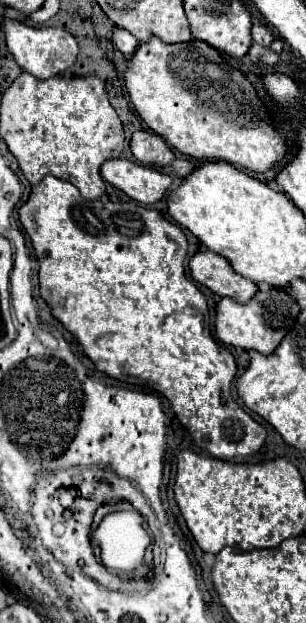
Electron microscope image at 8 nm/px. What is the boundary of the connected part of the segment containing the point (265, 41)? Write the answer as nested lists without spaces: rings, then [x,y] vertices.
[[[255,24],[255,26],[253,26],[253,42],[257,42],[257,44],[269,48],[271,42],[273,42],[273,36],[271,36],[271,32],[269,32],[265,26]]]

